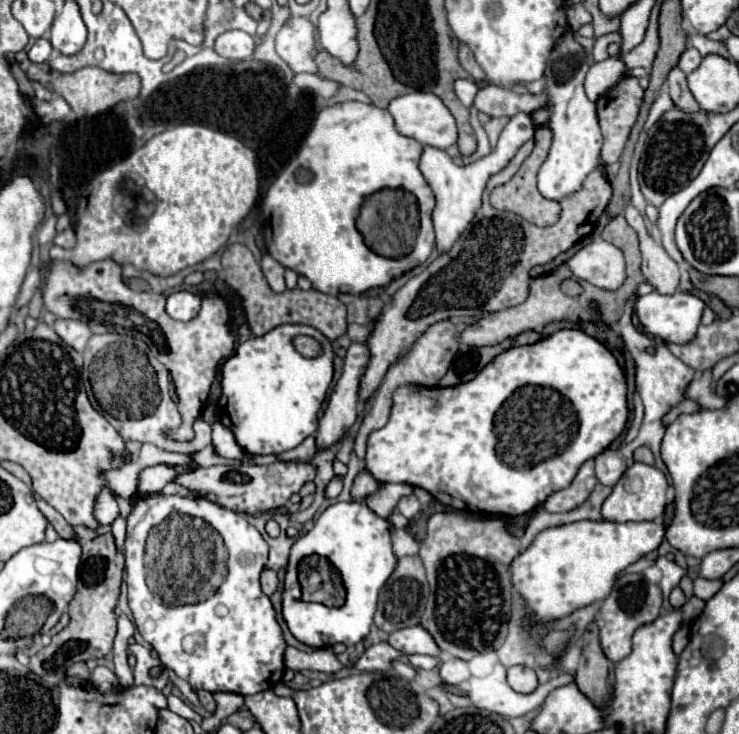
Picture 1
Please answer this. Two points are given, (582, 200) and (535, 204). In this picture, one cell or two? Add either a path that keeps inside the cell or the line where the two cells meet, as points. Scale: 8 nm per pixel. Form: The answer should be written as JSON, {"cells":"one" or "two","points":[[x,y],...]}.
{"cells":"two","points":[[524,220],[528,221],[530,224],[537,225],[537,227],[548,227],[554,225],[555,223],[557,223],[561,216],[562,207],[560,202]]}

